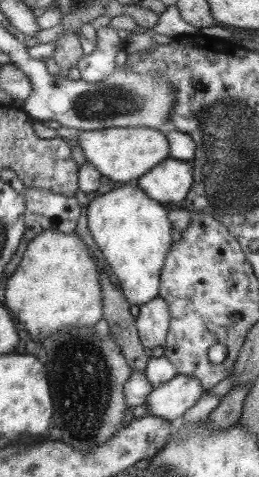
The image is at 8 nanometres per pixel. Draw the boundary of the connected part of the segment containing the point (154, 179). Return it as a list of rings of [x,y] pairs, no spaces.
[[[167,157],[136,182],[153,200],[177,208],[191,187],[191,170],[187,162]]]

